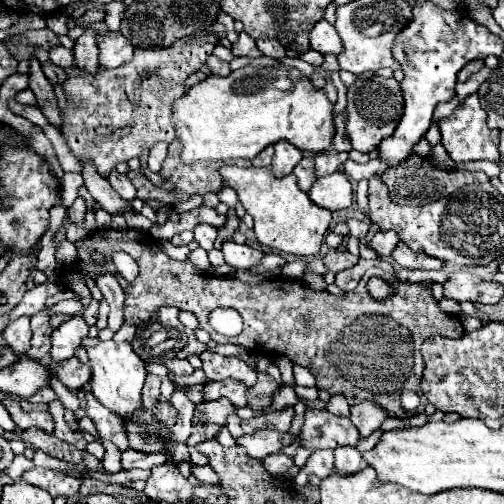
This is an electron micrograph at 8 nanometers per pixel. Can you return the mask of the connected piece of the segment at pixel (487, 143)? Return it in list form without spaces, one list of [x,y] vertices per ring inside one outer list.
[[[478,95],[466,97],[466,101],[446,119],[438,123],[442,133],[442,145],[448,151],[448,155],[456,163],[468,163],[468,161],[494,161],[500,163],[500,151],[498,151],[498,129],[490,129],[486,125],[486,111],[480,107]]]

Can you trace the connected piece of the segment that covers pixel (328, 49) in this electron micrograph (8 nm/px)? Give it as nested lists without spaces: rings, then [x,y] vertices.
[[[320,19],[310,31],[310,47],[322,55],[326,55],[326,53],[336,55],[342,49],[342,41],[340,41],[334,25],[330,25],[326,19]]]

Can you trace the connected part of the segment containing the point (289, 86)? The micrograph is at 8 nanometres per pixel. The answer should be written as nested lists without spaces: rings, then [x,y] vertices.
[[[242,67],[232,71],[228,77],[208,77],[194,85],[184,97],[174,101],[174,123],[176,135],[182,143],[182,159],[192,161],[230,161],[230,159],[254,159],[268,145],[286,139],[300,151],[324,151],[330,147],[334,137],[334,103],[326,93],[308,77],[294,77],[284,67]]]

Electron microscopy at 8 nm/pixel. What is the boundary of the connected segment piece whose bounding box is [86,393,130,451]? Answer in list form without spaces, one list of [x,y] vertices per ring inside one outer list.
[[[86,393],[88,399],[88,417],[94,421],[100,437],[110,439],[120,451],[128,451],[128,437],[126,437],[126,429],[124,429],[124,421],[120,421],[120,417],[116,417],[114,413],[108,413],[108,409],[104,409],[104,405],[100,405],[100,401],[96,401],[96,397],[92,393]]]

